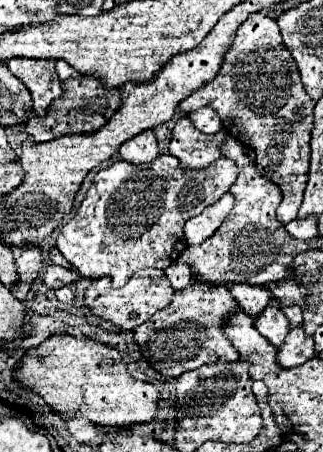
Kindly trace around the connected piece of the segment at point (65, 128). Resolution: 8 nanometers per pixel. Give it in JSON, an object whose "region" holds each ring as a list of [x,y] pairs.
{"region":[[[79,77],[79,79],[67,79],[61,83],[65,97],[57,99],[47,117],[31,117],[25,123],[25,133],[35,137],[37,143],[45,143],[51,139],[59,139],[63,135],[83,135],[83,133],[95,133],[99,131],[99,127],[103,127],[103,123],[107,123],[111,119],[111,115],[121,107],[121,89],[111,89],[107,91],[107,87],[103,87],[103,83],[95,77]]]}

